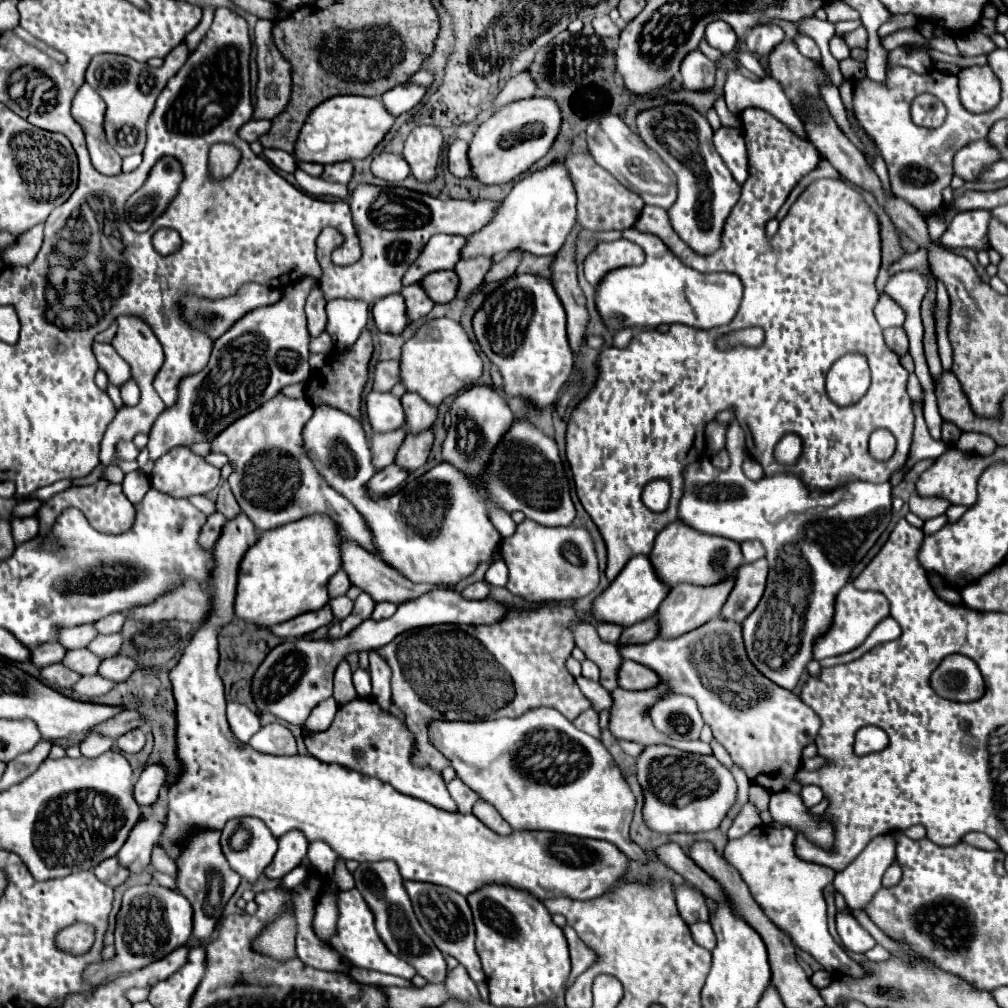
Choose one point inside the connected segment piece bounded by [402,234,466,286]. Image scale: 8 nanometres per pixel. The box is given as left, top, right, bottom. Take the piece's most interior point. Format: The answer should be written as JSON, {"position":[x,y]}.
{"position":[443,251]}

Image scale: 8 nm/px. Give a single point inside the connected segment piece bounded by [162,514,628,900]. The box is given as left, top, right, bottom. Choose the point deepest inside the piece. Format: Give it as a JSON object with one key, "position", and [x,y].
{"position":[363,819]}

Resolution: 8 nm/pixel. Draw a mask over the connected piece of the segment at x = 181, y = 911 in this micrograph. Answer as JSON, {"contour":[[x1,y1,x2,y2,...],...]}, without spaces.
{"contour":[[158,882,132,886,124,892,122,908,116,918,116,934,114,934,116,958,88,966,84,976,94,986,100,986,106,982,110,974,132,972,168,956,172,950,184,946,190,934,192,934,192,904,178,890,168,890]]}

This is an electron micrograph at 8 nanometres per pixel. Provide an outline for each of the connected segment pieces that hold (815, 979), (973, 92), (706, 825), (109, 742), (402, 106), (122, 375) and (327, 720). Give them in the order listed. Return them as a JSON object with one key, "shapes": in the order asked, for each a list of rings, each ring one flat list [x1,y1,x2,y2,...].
{"shapes":[[[818,970,818,972,814,972,812,978,810,978,810,982,812,982,816,988,824,988,824,986,828,986,832,980,834,980,834,976,832,976,830,972,826,972,826,970]],[[972,66,958,72,960,102,968,112,980,114,1000,102,1000,80,990,66]],[[652,744,638,756,636,766,646,798,644,822,656,832,700,834,714,830,736,804,736,780,714,754,692,754,664,744]],[[90,734,88,738,80,744,80,751,82,755,87,758,95,758,103,753,102,744,104,744,104,752,106,752,112,749,115,741,109,737]],[[408,80,406,84,400,84,394,90,388,90,384,96,380,96,380,100,390,114,400,116,404,112,410,112,414,106,418,106,426,92,428,92,428,86,420,86]],[[94,344,94,354,96,360,100,364,100,368,106,372,110,384,114,384,116,388,122,388,130,378,130,366,116,354,116,350,110,344]],[[334,698,324,700,324,702,322,702,320,706,316,706,316,708,312,710,312,714,308,716,308,720,306,720,306,728,304,728,304,730,312,730,312,732,316,732,316,730,324,730,324,728,328,728,328,726,332,724,332,720,334,720,336,710,338,710,338,702,336,702]]]}

